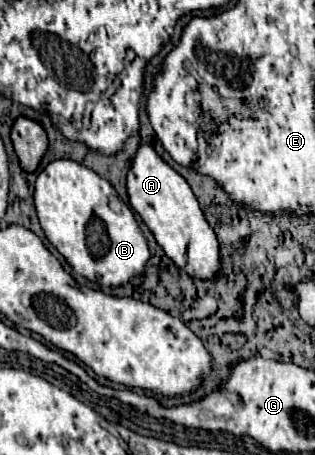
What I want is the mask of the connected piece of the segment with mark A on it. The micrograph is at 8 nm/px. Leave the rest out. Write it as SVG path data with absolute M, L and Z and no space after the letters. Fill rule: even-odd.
M150 143L138 145L138 151L126 173L128 199L134 211L144 219L144 223L154 233L158 245L164 253L188 275L208 279L220 273L218 265L218 239L212 227L206 223L196 197L192 195L186 179L178 175Z

